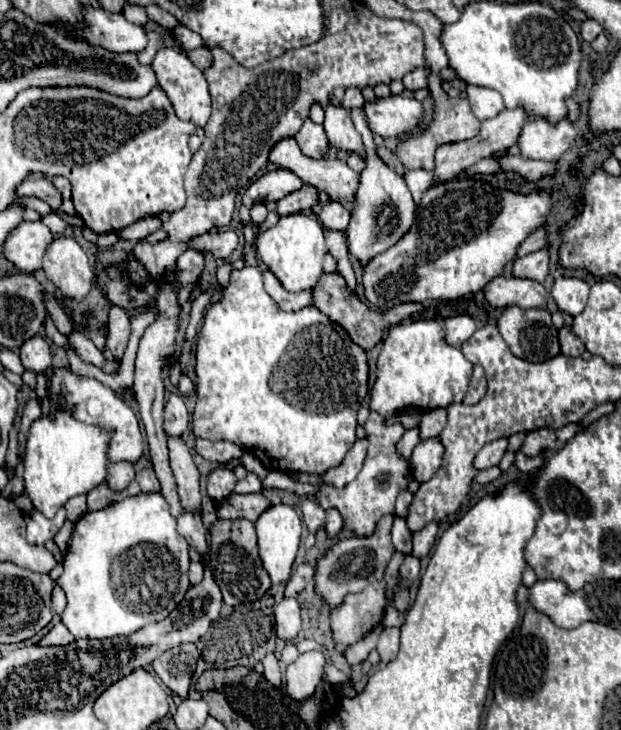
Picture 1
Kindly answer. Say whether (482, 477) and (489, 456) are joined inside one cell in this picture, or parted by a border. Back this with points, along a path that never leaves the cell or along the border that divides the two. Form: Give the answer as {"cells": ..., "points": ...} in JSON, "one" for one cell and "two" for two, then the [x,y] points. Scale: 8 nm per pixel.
{"cells":"two","points":[[479,470],[489,469],[498,466]]}

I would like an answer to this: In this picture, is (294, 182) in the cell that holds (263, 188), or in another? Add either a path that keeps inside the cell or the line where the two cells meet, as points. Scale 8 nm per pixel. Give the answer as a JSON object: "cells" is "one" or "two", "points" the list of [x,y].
{"cells":"one","points":[[279,182]]}

